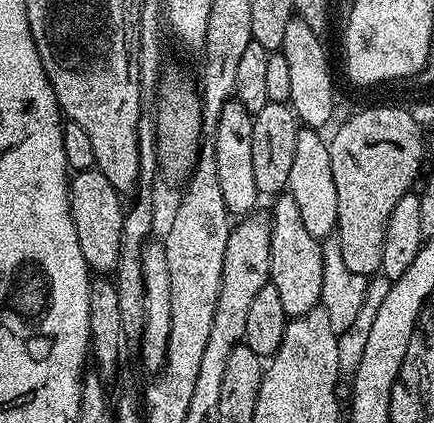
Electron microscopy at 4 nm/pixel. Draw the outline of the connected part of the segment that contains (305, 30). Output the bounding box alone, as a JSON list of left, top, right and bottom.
[280,18,334,130]

